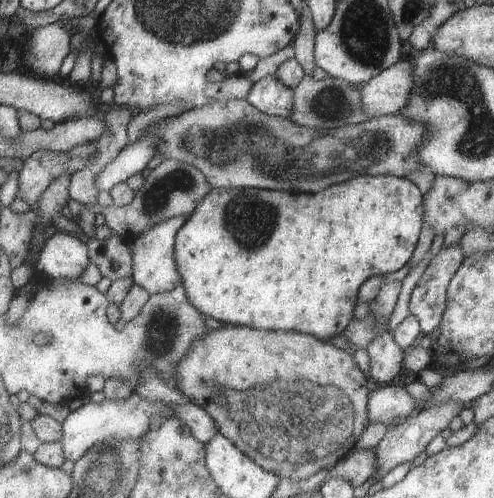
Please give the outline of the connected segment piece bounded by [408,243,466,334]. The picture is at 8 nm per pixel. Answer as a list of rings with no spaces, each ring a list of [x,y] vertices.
[[[460,243],[445,247],[428,264],[420,280],[416,282],[410,304],[410,314],[418,318],[421,332],[430,334],[442,323],[447,304],[448,286],[452,276],[464,262],[466,256]]]

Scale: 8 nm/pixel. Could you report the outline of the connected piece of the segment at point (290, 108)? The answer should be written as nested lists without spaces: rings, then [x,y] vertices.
[[[270,75],[252,84],[246,101],[266,115],[290,119],[294,112],[294,89],[286,87],[278,76]]]

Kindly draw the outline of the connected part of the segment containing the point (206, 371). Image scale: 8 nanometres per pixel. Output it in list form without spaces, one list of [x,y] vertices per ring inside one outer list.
[[[223,325],[218,330],[209,330],[208,334],[200,336],[198,340],[192,342],[192,348],[188,348],[188,356],[176,364],[176,386],[193,404],[204,408],[209,416],[212,416],[216,430],[225,438],[228,438],[240,452],[248,456],[257,466],[264,468],[267,472],[272,472],[284,479],[304,480],[324,468],[331,469],[334,465],[345,459],[349,453],[354,451],[356,442],[360,440],[362,432],[370,424],[368,415],[368,400],[370,394],[366,384],[369,378],[358,367],[353,356],[345,350],[340,350],[332,346],[327,341],[322,341],[316,336],[302,334],[300,332],[284,332],[256,330],[248,326]]]

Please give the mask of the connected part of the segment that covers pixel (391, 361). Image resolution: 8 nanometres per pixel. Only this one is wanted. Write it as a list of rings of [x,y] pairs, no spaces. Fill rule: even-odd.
[[[389,330],[372,340],[367,352],[370,356],[370,378],[377,384],[388,385],[400,374],[405,352],[396,344]]]

